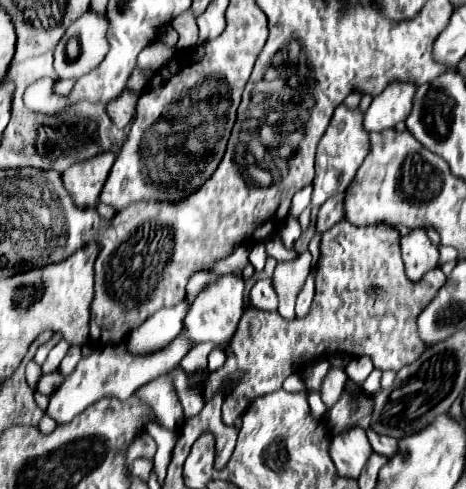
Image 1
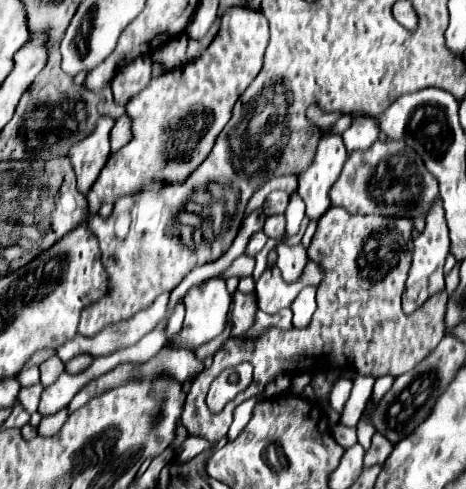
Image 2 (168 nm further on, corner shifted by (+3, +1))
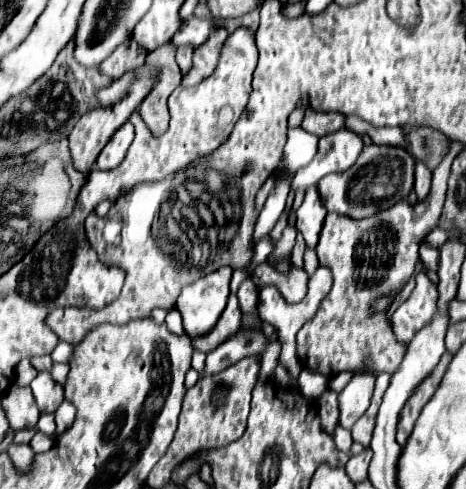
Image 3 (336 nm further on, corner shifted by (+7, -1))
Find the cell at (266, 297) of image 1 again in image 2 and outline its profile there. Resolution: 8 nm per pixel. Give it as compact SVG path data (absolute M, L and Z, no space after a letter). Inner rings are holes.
M240 291L234 293L234 311L232 311L234 329L232 329L232 337L238 337L238 335L246 333L254 325L256 311L258 311L258 301L256 301L254 293L240 293Z

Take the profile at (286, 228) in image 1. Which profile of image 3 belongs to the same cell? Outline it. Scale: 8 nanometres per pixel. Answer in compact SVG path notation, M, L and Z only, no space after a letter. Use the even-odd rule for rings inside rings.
M338 129L336 133L324 135L318 143L316 157L306 167L296 171L292 185L296 189L312 187L328 173L350 169L352 163L356 163L362 147L362 137L348 129Z

